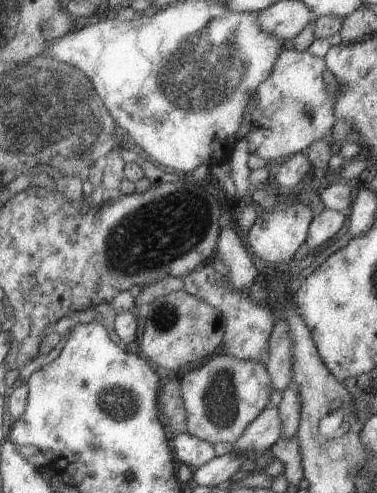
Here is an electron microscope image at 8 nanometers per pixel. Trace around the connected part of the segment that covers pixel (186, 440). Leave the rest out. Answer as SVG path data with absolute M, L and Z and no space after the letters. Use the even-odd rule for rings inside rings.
M189 433L176 434L171 442L171 450L175 460L185 464L191 470L215 458L213 445Z

